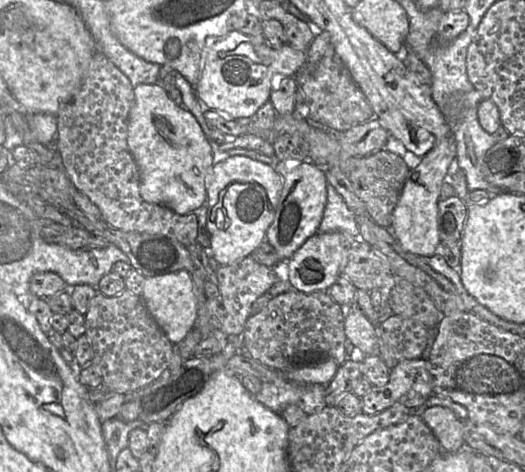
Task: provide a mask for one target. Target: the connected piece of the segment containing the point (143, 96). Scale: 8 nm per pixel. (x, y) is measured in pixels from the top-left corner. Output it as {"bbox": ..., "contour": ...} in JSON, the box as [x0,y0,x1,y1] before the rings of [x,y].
{"bbox":[127,84,213,215],"contour":[[[139,84],[133,88],[134,101],[129,112],[127,144],[139,170],[139,190],[141,197],[148,203],[164,205],[179,215],[193,213],[206,197],[206,175],[213,170],[213,151],[195,117],[185,107],[176,105],[159,84]]]}

